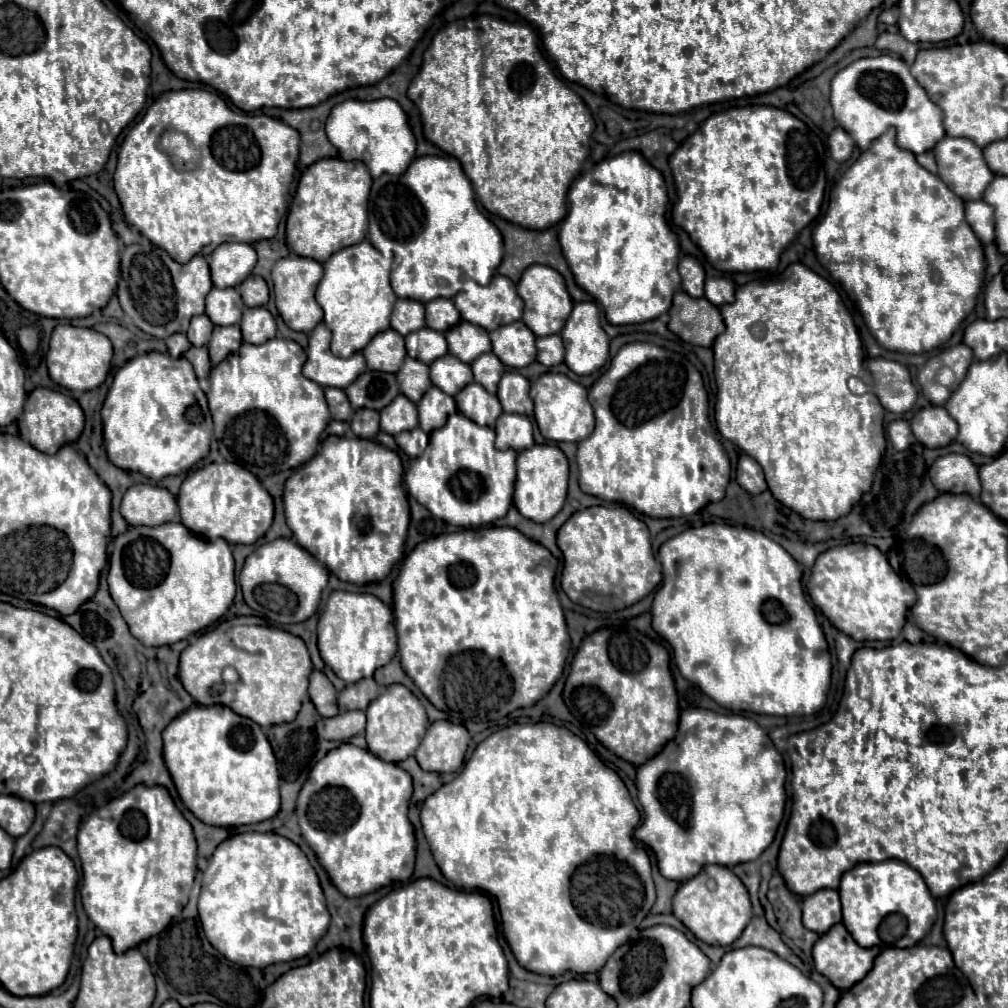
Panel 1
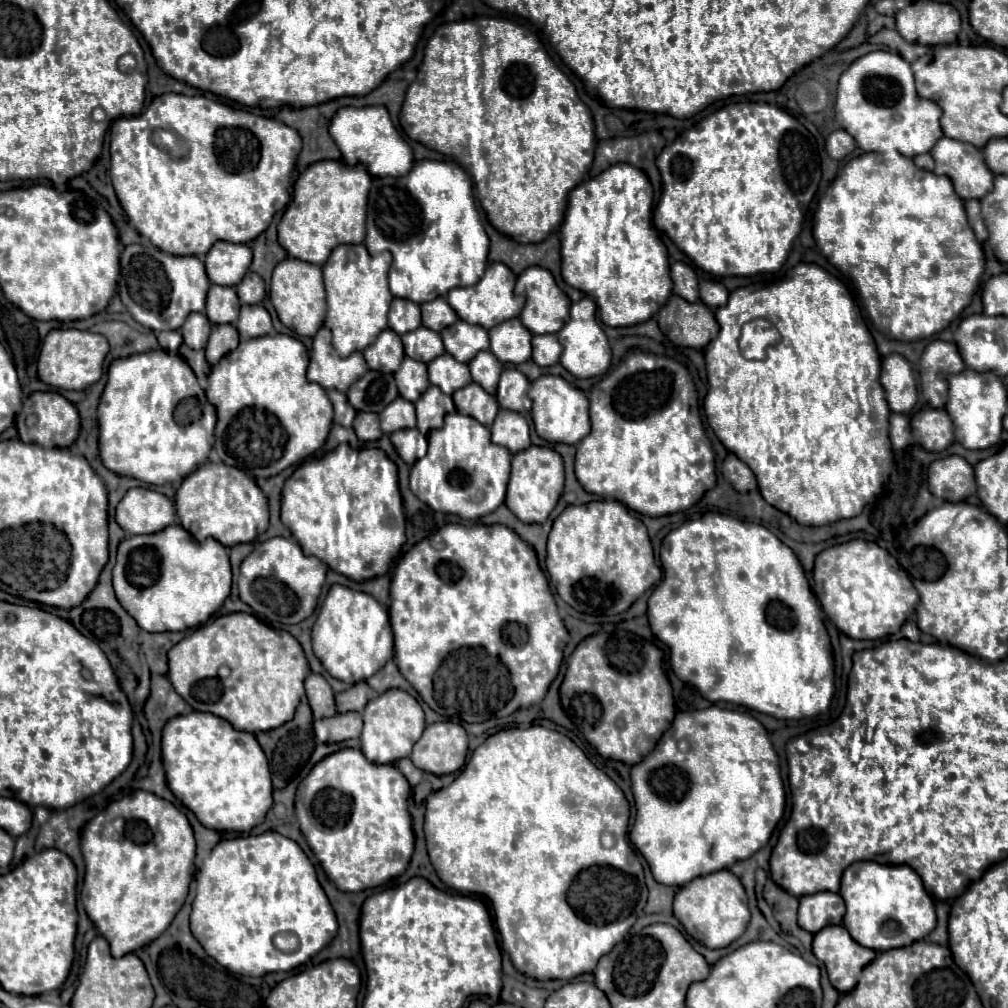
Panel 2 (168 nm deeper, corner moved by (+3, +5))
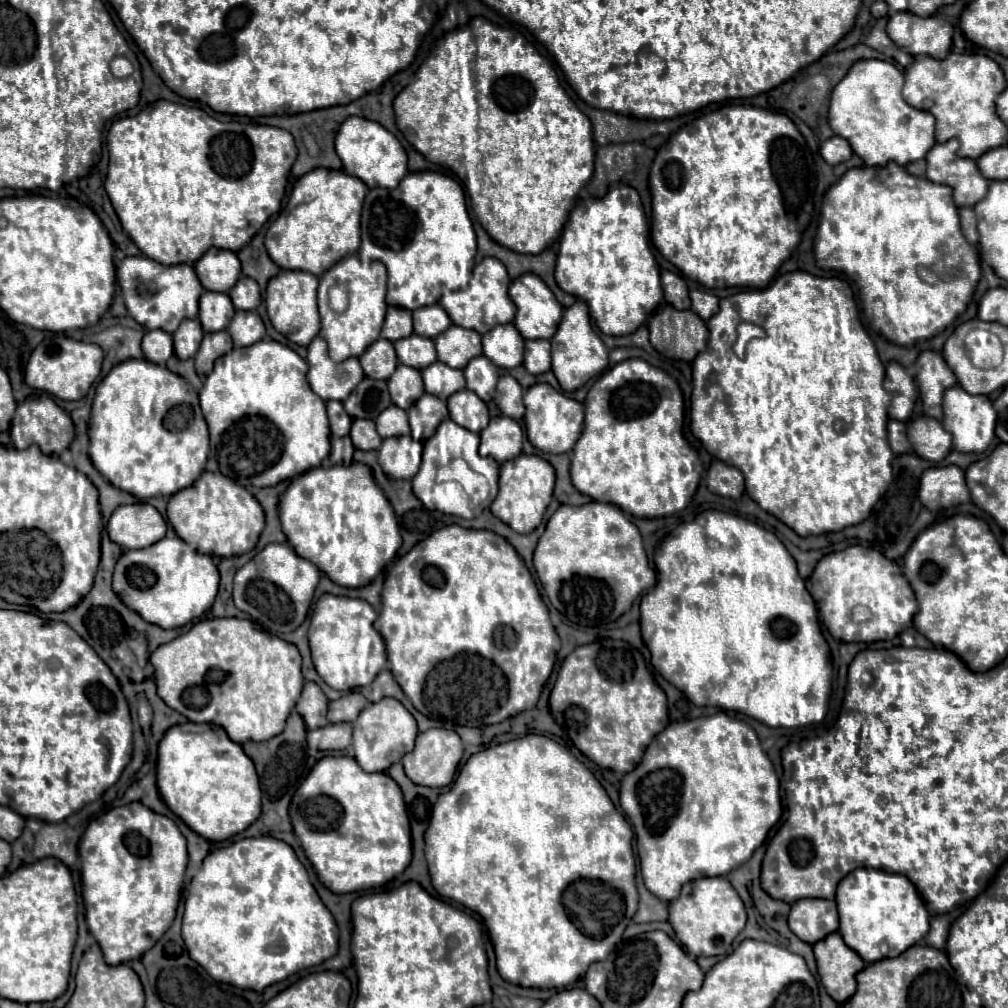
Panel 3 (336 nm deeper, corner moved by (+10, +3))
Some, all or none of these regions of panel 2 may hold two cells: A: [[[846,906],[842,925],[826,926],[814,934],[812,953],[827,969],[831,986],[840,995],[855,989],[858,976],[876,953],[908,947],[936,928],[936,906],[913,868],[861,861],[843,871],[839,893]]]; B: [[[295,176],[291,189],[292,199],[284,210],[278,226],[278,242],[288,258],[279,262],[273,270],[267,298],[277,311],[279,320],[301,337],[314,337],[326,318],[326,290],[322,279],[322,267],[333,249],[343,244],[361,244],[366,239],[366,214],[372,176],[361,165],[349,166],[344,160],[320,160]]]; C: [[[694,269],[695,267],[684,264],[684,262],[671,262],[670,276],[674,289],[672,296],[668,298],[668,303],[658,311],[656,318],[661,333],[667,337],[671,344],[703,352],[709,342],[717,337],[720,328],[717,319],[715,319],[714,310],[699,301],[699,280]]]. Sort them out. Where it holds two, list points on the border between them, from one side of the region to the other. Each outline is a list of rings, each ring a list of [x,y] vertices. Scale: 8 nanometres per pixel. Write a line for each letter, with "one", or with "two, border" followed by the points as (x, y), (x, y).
A: two, border (843, 924), (844, 928), (858, 943), (876, 952)
B: two, border (288, 257), (296, 257), (322, 266)
C: two, border (672, 293), (674, 292), (690, 302), (698, 301)

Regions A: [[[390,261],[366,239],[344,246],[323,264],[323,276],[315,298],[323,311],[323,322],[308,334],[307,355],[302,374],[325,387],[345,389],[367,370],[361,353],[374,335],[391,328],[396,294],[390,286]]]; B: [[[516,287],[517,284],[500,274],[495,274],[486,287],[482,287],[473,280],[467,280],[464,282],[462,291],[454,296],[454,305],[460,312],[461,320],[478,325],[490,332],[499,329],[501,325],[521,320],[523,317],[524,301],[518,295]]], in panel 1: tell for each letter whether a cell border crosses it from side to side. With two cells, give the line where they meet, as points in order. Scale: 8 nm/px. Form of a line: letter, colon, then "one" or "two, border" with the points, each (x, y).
A: two, border (323, 321), (331, 333), (329, 348), (334, 354), (347, 357), (353, 352), (360, 352)
B: one

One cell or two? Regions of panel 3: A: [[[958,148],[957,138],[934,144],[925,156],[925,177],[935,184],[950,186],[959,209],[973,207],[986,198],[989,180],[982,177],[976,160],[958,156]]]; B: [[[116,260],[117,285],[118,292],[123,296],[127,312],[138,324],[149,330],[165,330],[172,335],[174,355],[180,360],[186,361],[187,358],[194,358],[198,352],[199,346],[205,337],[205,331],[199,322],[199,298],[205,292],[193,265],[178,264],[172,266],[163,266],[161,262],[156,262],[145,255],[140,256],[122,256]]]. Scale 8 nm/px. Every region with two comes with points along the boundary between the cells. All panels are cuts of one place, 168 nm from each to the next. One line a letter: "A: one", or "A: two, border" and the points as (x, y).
A: one
B: two, border (198, 319), (186, 318), (172, 334)

